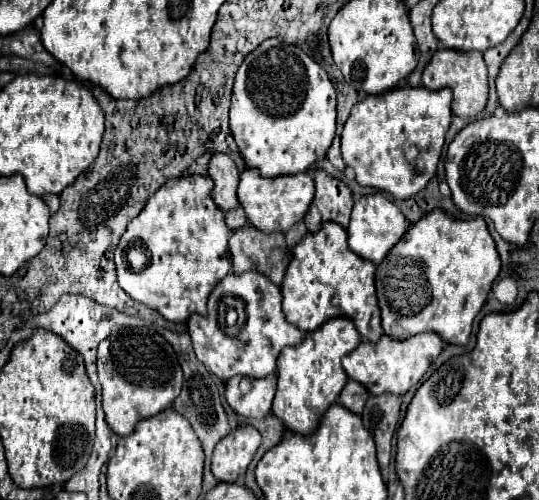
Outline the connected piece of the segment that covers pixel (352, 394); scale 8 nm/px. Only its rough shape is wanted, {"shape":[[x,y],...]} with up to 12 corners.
{"shape":[[348,380],[338,404],[362,414],[370,394],[362,384]]}

